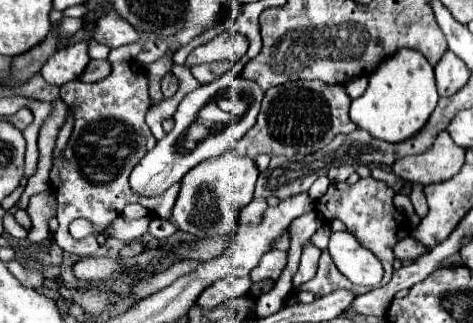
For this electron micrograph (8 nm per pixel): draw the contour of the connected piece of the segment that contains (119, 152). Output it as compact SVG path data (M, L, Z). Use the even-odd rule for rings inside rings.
M137 61L113 63L113 71L107 79L99 83L73 81L62 85L60 98L73 111L75 123L69 143L61 153L61 165L53 169L51 191L57 197L57 221L59 221L59 229L53 235L55 243L67 253L79 257L94 256L99 249L96 236L75 241L69 235L67 227L73 219L83 217L91 221L100 231L111 223L111 219L119 217L125 205L129 203L139 203L151 215L169 219L178 196L180 182L169 188L171 195L159 197L141 197L133 193L133 189L129 187L129 173L155 143L149 127L145 125L145 113L151 105L145 67L141 67ZM65 153L69 155L73 153L73 157L77 157L77 163L75 159L69 159Z

